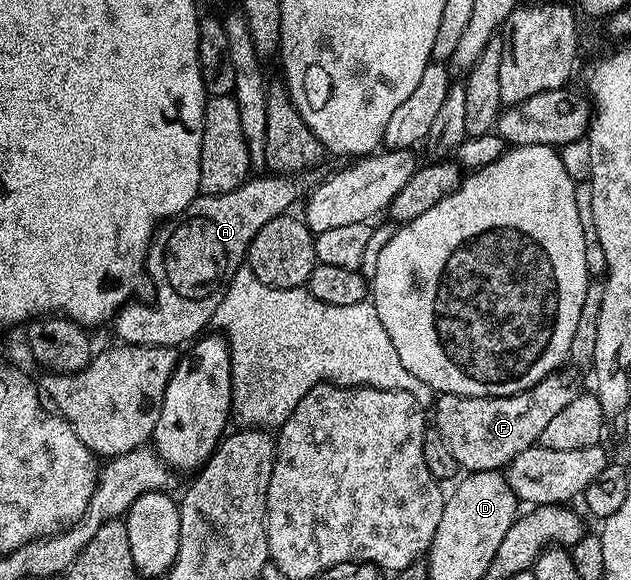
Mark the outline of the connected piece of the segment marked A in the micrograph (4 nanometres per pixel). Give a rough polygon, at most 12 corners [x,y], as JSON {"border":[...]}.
{"border":[[261,173],[192,199],[145,254],[157,300],[122,344],[180,348],[214,318],[249,246],[301,195]]}

